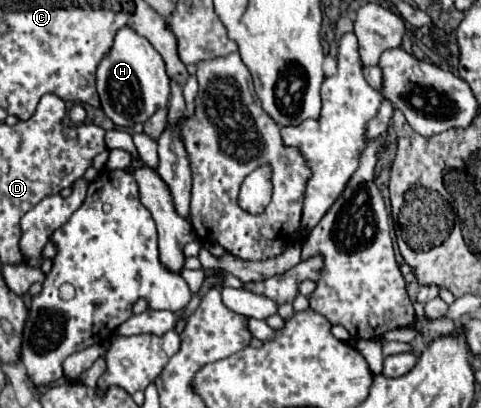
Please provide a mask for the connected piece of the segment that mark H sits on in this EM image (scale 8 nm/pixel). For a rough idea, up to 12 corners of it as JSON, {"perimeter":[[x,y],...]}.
{"perimeter":[[129,27],[99,63],[101,109],[117,127],[169,105],[163,57]]}

